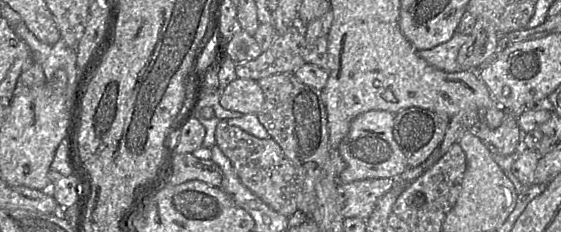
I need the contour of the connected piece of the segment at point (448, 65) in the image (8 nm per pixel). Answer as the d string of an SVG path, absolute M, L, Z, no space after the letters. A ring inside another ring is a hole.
M456 32L448 41L430 49L419 50L417 54L442 71L457 72L460 71L457 63L458 52L467 39L467 35Z

